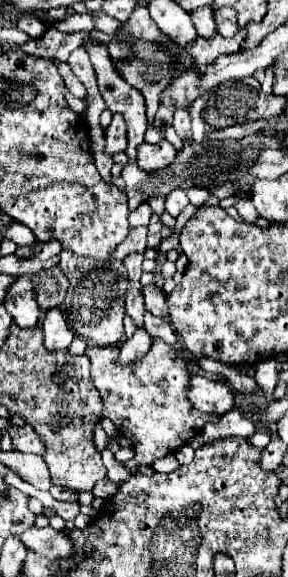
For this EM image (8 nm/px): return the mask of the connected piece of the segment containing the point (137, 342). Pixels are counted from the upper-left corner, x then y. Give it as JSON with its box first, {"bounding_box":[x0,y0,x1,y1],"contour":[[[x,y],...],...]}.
{"bounding_box":[119,329,153,365],"contour":[[[137,329],[137,331],[133,333],[133,337],[123,343],[121,355],[119,355],[119,363],[121,363],[121,365],[127,365],[127,363],[131,363],[131,361],[141,359],[143,355],[147,355],[151,343],[153,343],[153,337],[151,337],[145,329]]]}

